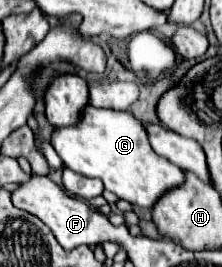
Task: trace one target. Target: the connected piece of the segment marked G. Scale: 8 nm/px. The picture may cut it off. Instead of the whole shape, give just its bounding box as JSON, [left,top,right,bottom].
[52,107,186,209]

